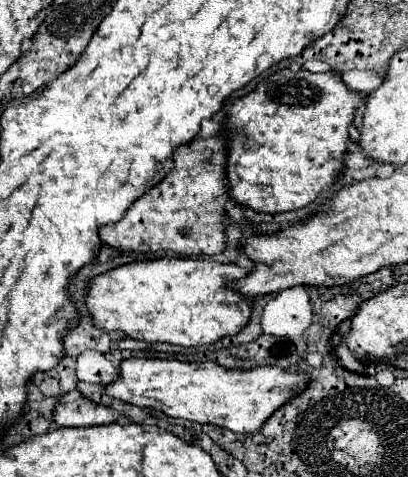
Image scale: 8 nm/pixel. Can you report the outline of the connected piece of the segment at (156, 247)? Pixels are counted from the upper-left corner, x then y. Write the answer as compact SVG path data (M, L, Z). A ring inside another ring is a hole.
M221 135L217 137L209 137L209 139L193 139L189 145L181 145L175 149L173 153L173 169L165 175L163 181L159 181L155 187L151 187L147 193L143 193L137 201L133 201L133 205L127 209L127 213L123 215L121 221L105 225L99 229L99 239L103 245L107 247L115 247L119 251L133 251L133 253L159 253L159 251L173 251L179 257L203 257L203 255L217 255L223 251L225 247L225 225L223 225L223 203L229 201L229 189L227 189L227 181L225 181L225 139Z

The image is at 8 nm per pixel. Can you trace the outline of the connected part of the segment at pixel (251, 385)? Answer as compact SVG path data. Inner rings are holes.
M123 359L119 365L119 375L113 383L105 385L105 395L121 399L125 403L137 407L151 407L163 411L169 417L183 417L197 423L211 423L235 433L253 433L261 429L261 425L295 393L303 391L307 385L305 375L289 373L281 367L255 367L249 371L225 369L213 361L205 363L183 363L183 361L167 361L167 359Z

